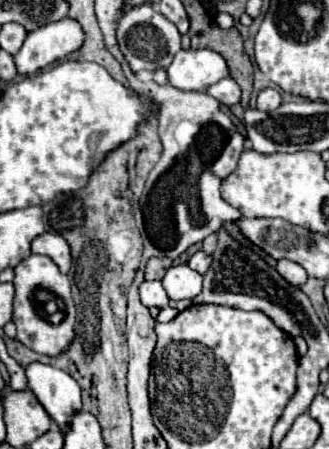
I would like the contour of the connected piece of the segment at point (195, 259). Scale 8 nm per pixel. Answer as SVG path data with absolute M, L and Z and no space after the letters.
M197 251L191 259L189 259L189 263L187 263L191 269L195 269L197 273L205 273L207 269L209 269L209 265L211 265L211 257L207 255L207 253L203 253L203 251Z

